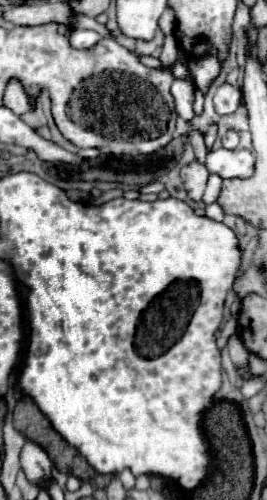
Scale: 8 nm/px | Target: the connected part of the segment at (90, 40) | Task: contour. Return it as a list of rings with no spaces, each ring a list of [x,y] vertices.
[[[74,30],[70,32],[68,40],[72,48],[92,48],[100,40],[100,34],[94,30]]]

